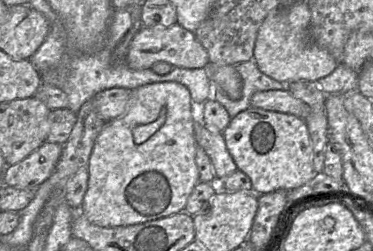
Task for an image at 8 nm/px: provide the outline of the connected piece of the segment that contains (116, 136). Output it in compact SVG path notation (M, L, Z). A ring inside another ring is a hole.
M158 82L145 84L132 90L130 106L120 117L107 121L99 133L88 162L88 188L85 193L81 212L93 224L102 227L116 227L140 224L163 217L168 217L184 211L190 194L199 180L199 170L196 165L197 142L195 138L195 123L198 117L198 107L192 101L189 89L178 82Z

